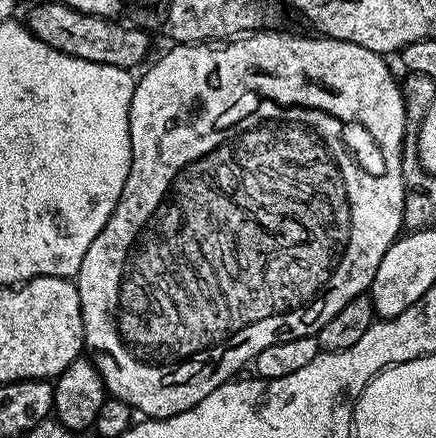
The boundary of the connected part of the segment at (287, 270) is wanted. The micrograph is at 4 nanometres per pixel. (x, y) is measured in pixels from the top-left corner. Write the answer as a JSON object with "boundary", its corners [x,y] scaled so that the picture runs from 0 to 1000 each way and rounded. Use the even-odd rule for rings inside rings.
{"boundary":[[[592,68],[555,80],[550,87],[528,89],[523,96],[500,98],[495,105],[468,100],[406,100],[390,119],[378,119],[351,148],[344,144],[326,174],[305,194],[305,221],[300,224],[300,251],[296,253],[296,304],[300,306],[300,333],[291,354],[300,361],[300,388],[291,397],[291,416],[282,425],[282,438],[255,498],[245,498],[245,511],[236,525],[227,525],[227,543],[209,553],[200,580],[190,580],[190,598],[181,607],[172,646],[186,683],[186,715],[190,717],[190,753],[195,756],[193,801],[202,820],[213,824],[218,845],[241,874],[243,897],[252,906],[289,920],[307,943],[344,959],[372,959],[392,954],[401,945],[420,945],[420,936],[438,936],[438,927],[456,927],[484,890],[523,877],[546,856],[544,849],[562,829],[580,826],[599,799],[631,783],[658,781],[663,774],[695,772],[697,767],[725,769],[727,756],[743,740],[759,735],[805,680],[844,669],[846,646],[860,635],[860,616],[869,616],[869,598],[878,598],[878,580],[906,555],[911,541],[922,537],[929,509],[929,418],[924,416],[924,352],[927,297],[929,297],[929,224],[922,194],[913,176],[901,176],[897,158],[883,148],[885,130],[869,119],[853,119],[833,105],[814,105],[814,96],[787,96],[759,91],[752,82],[716,78],[718,82],[670,82],[663,73],[617,73],[619,68]]]}

